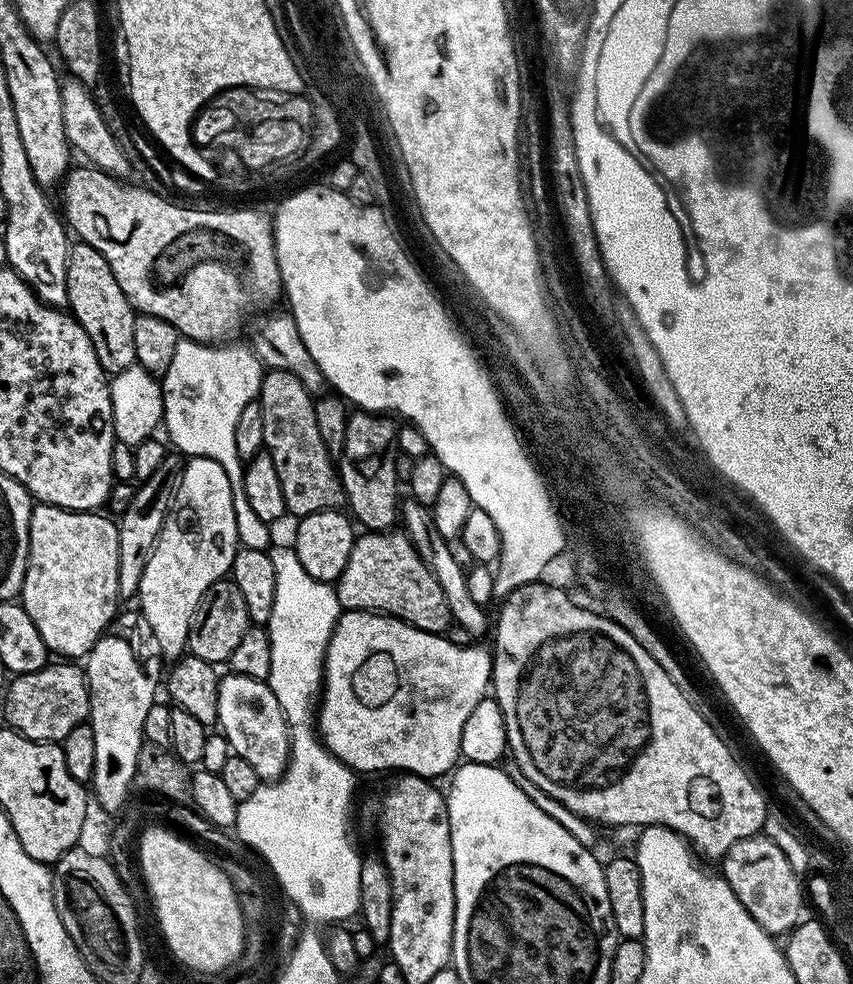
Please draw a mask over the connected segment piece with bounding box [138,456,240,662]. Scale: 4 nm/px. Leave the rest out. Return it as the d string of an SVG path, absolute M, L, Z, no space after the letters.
M201 456L191 457L180 469L180 479L177 483L175 493L172 497L172 507L168 509L168 516L164 519L162 530L156 539L154 550L150 554L150 562L146 562L146 571L142 574L142 582L140 583L140 591L138 593L138 601L140 600L140 612L144 615L144 620L148 623L148 628L152 631L152 636L156 639L156 644L160 647L162 655L168 659L168 662L175 662L185 655L188 646L188 631L192 625L194 614L198 610L198 602L202 602L202 594L206 594L206 590L215 580L225 579L232 571L232 563L236 557L236 549L240 536L240 528L236 525L236 500L238 504L238 496L234 493L234 486L230 482L230 478L226 478L226 470L222 470L222 466L218 466L218 462L214 462L214 458L202 458Z

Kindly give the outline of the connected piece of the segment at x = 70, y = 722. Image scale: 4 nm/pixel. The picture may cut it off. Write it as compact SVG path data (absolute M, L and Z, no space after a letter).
M49 662L42 670L13 675L4 696L3 723L18 734L44 744L63 742L66 734L70 734L74 726L85 723L92 711L85 669L81 665L79 668L76 662L56 663L60 664Z

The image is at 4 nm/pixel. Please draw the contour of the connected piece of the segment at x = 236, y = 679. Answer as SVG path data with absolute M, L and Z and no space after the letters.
M235 674L225 675L218 690L218 728L228 739L228 747L235 755L246 758L260 776L261 781L271 782L286 770L290 746L288 723L278 698L263 680Z

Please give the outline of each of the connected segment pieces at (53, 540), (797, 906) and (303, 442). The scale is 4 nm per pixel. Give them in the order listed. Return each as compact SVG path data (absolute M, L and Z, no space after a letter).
M37 503L30 514L30 542L26 578L19 594L26 614L38 626L49 653L60 658L84 658L109 631L108 623L116 616L118 590L118 524L99 511L72 512L53 504Z
M763 834L747 836L734 846L722 858L722 875L724 881L734 890L738 902L746 906L750 918L762 926L762 930L773 934L787 934L800 923L806 892L802 887L801 877L790 866L786 855L769 838Z
M273 368L265 371L264 380L260 383L259 402L262 406L262 427L264 429L264 448L270 454L270 458L274 458L274 470L278 470L278 482L282 482L282 498L286 498L286 506L288 512L293 517L299 518L301 516L309 516L318 510L326 510L327 508L339 509L345 503L344 487L340 485L340 478L338 475L337 465L334 463L334 457L326 450L326 446L322 446L322 434L318 434L318 418L314 418L314 410L316 405L314 403L313 393L306 390L306 386L298 378L294 378L294 374L290 374L286 370L278 370Z

